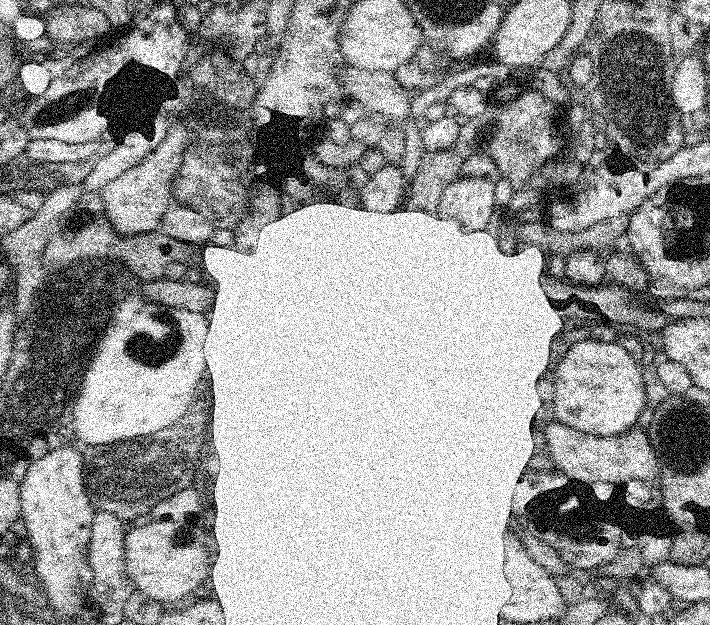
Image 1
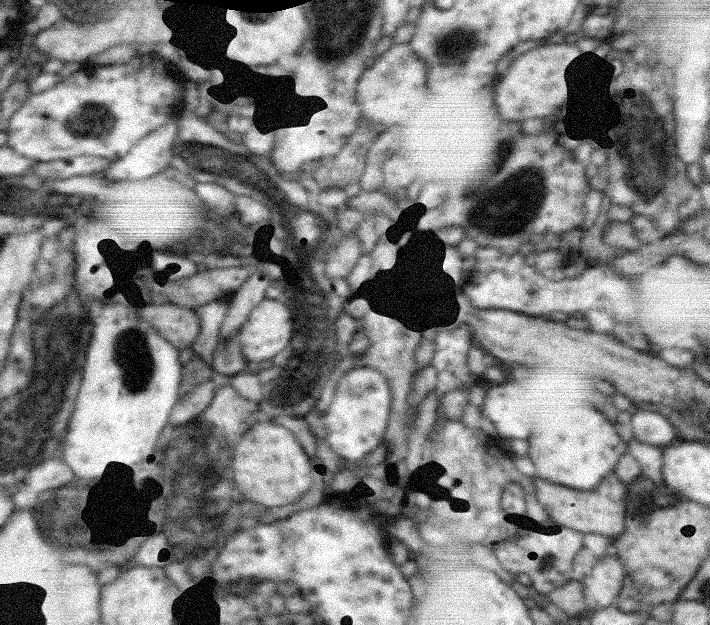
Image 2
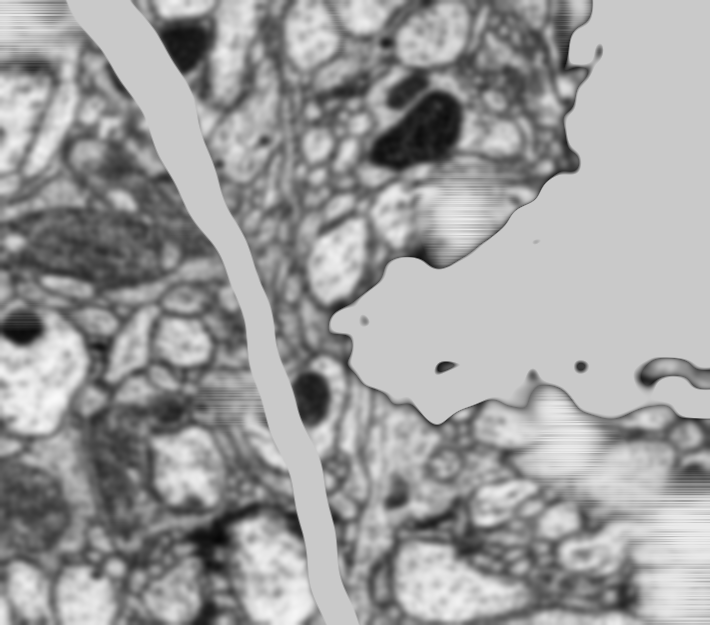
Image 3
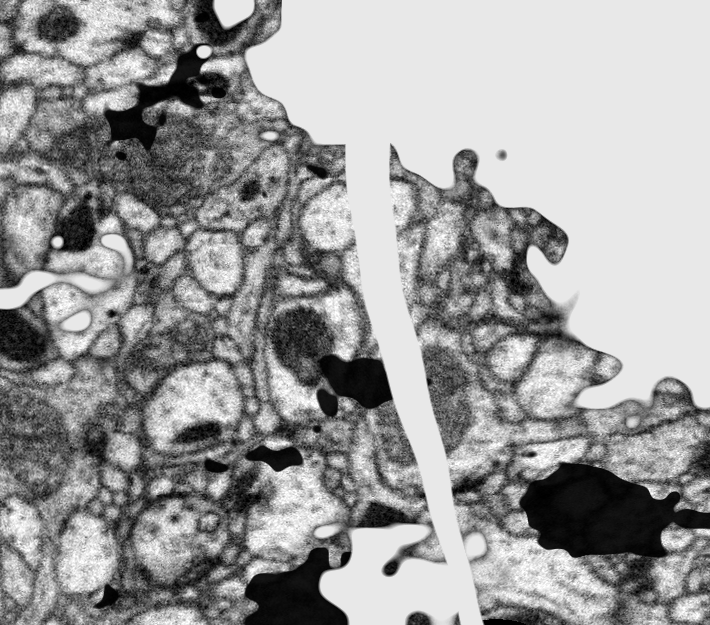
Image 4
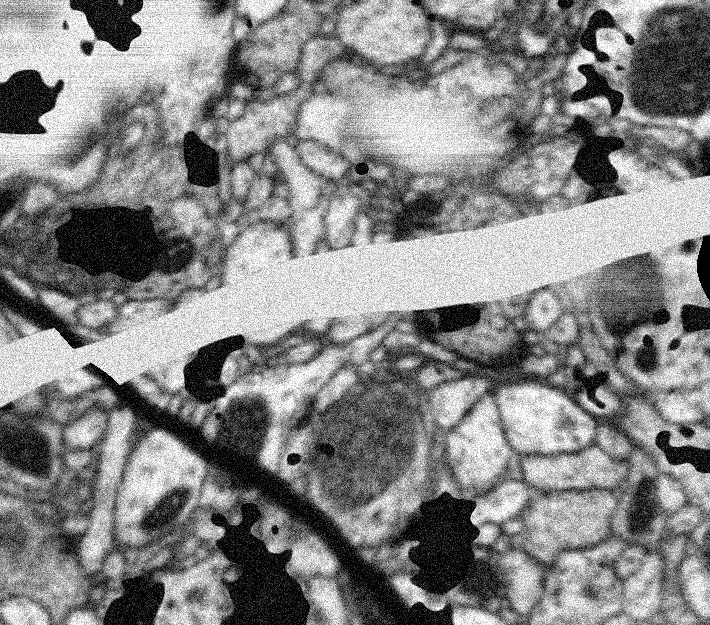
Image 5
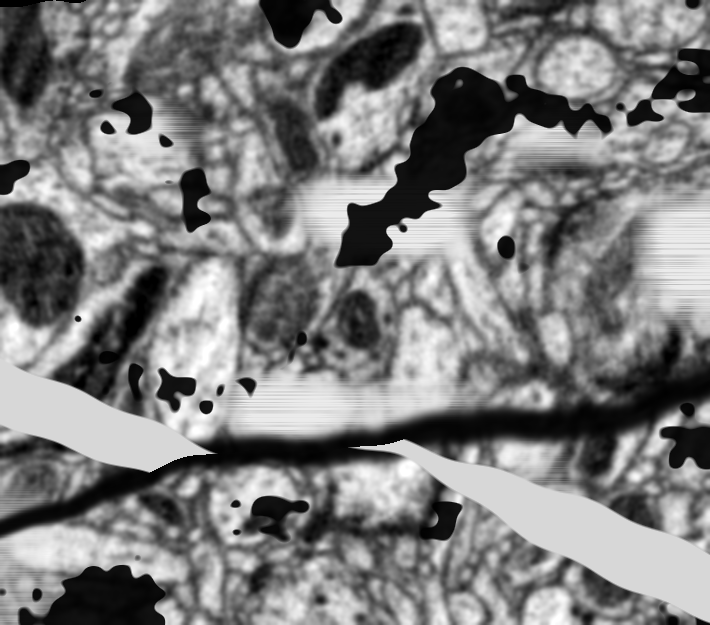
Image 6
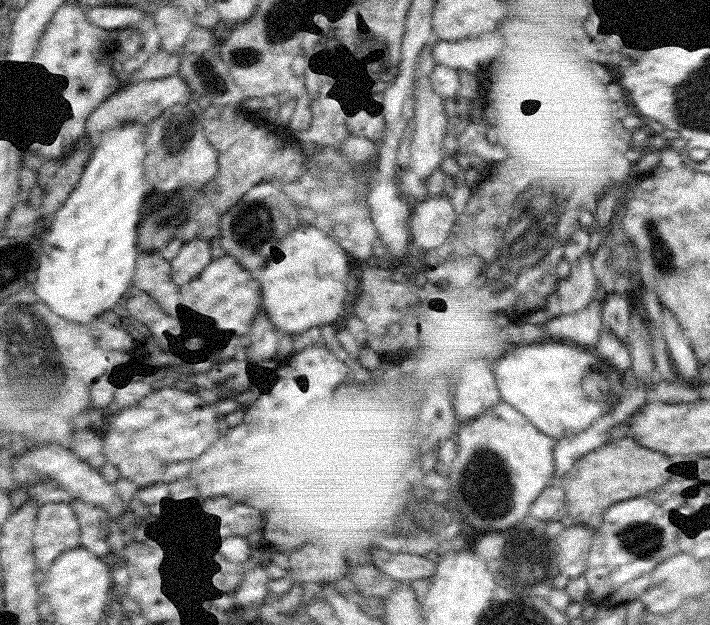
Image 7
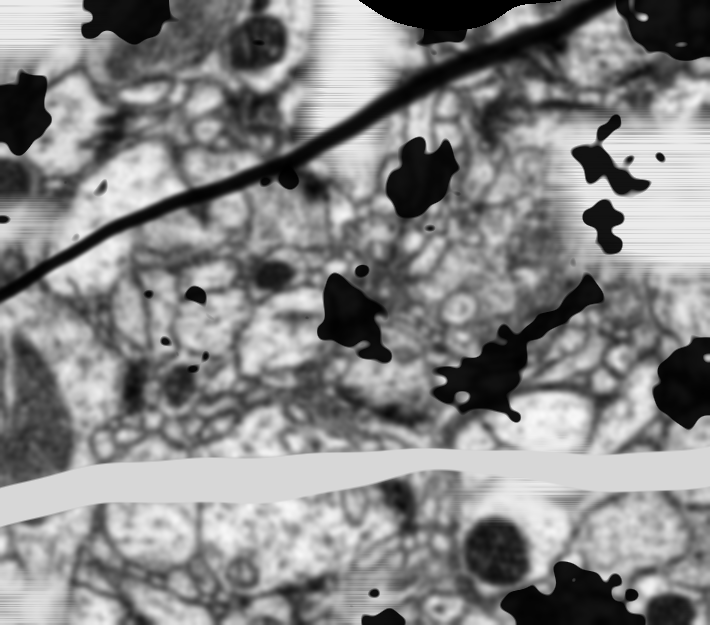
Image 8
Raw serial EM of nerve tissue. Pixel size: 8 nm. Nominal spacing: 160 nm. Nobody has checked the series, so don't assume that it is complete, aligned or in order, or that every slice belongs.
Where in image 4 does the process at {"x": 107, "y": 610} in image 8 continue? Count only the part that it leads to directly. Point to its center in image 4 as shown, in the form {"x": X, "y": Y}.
{"x": 18, "y": 521}

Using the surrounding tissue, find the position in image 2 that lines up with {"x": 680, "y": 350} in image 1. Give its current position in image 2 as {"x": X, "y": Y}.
{"x": 657, "y": 409}

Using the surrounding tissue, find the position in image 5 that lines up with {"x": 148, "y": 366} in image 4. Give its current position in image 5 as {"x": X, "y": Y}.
{"x": 140, "y": 430}

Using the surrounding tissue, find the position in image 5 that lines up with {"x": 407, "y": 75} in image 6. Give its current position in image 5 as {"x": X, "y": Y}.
{"x": 227, "y": 31}

